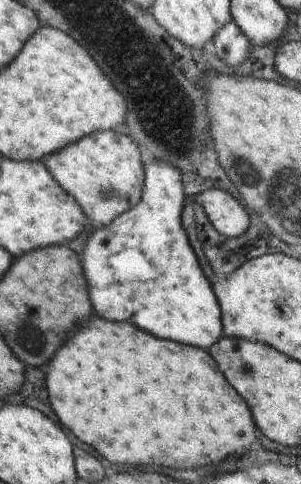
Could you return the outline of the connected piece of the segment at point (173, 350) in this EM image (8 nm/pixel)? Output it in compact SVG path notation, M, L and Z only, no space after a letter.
M92 318L54 354L46 374L50 402L59 420L100 456L118 464L156 464L170 468L218 466L228 456L242 456L256 440L252 414L240 394L218 374L206 350L160 340L132 324Z

